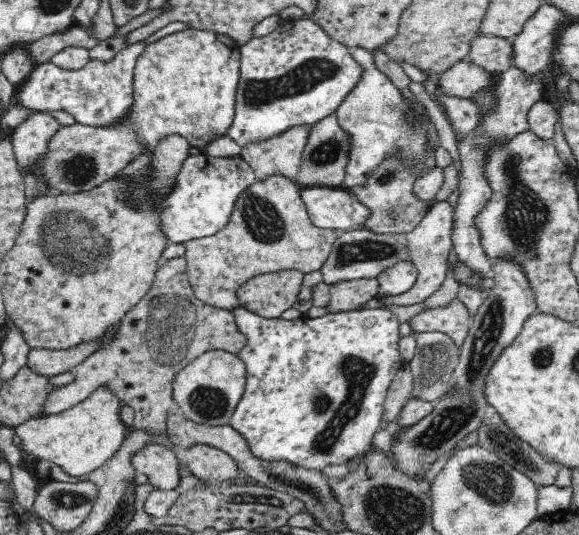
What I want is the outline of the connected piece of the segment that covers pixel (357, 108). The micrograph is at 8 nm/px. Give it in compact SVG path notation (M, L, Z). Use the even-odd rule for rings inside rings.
M353 48L351 58L361 66L361 79L335 111L341 126L351 134L353 140L344 188L367 183L367 176L375 171L375 167L387 154L397 154L405 158L407 164L418 169L418 179L423 177L430 167L437 166L433 154L435 151L424 151L424 129L410 123L408 105L389 77L375 66L370 49Z

